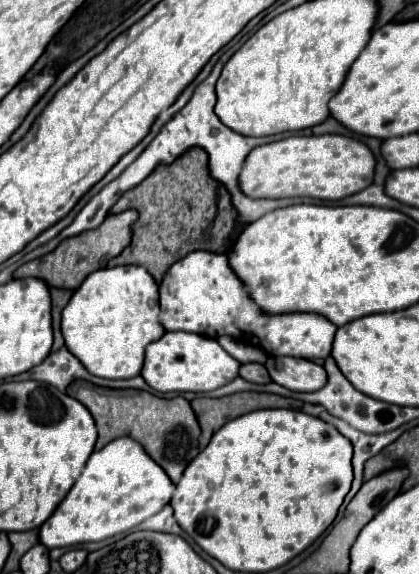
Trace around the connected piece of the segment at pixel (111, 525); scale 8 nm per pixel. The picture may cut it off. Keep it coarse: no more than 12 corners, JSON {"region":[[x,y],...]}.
{"region":[[137,440],[91,454],[41,526],[49,550],[111,538],[171,500]]}

